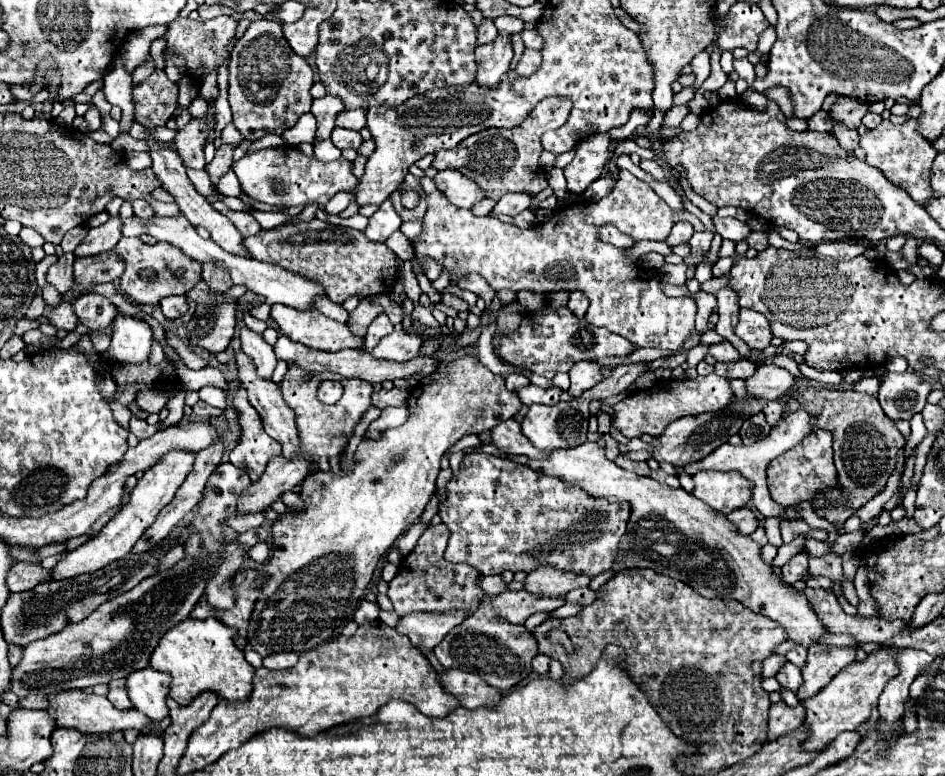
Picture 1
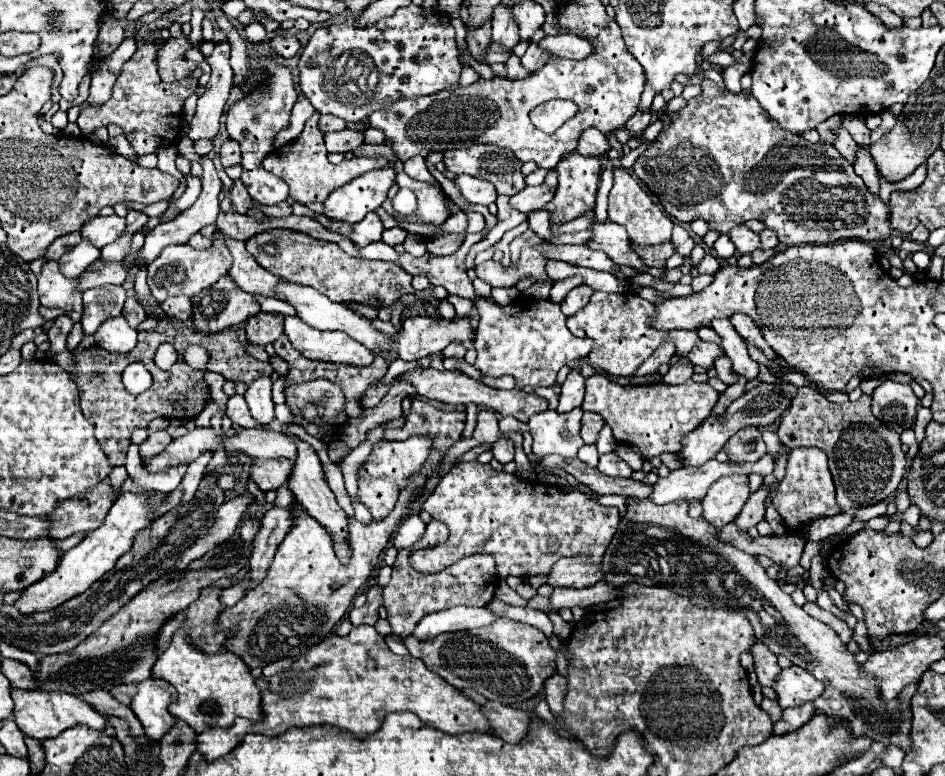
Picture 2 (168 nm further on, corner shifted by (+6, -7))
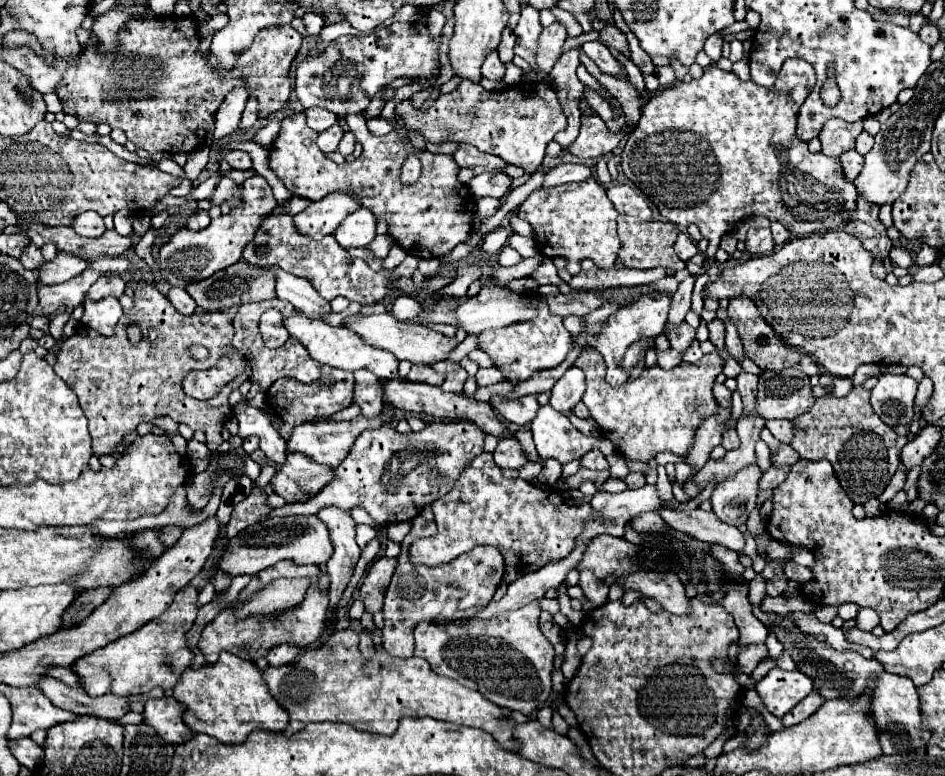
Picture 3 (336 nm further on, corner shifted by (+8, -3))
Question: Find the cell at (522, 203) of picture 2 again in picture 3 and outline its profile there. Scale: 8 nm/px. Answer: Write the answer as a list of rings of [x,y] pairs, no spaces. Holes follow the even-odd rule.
[[[561,163],[553,167],[545,175],[543,187],[553,187],[553,185],[563,185],[563,183],[573,183],[573,181],[585,181],[591,177],[591,169],[583,163]]]

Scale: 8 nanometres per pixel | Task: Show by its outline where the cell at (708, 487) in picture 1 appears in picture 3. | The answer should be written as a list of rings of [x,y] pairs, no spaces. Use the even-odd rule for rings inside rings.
[[[747,465],[723,479],[711,495],[713,513],[727,525],[745,525],[749,513],[755,509],[761,475],[763,471],[757,465]]]

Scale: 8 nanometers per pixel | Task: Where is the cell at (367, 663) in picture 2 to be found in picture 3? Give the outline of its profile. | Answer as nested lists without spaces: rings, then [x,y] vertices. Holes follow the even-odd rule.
[[[351,629],[333,631],[325,645],[303,651],[301,657],[295,661],[295,665],[265,669],[265,681],[269,685],[271,695],[277,697],[277,703],[281,703],[281,707],[287,709],[289,717],[291,717],[287,729],[283,731],[285,737],[295,735],[307,723],[323,723],[323,721],[349,723],[349,725],[355,725],[355,729],[359,729],[359,731],[377,733],[377,735],[393,735],[397,731],[399,719],[403,719],[403,717],[433,717],[433,719],[481,729],[485,733],[491,733],[491,737],[497,741],[499,749],[507,749],[513,753],[519,751],[521,745],[513,737],[515,721],[513,721],[509,709],[491,703],[481,693],[467,689],[449,677],[441,677],[441,675],[433,673],[429,663],[421,657],[409,657],[409,659],[389,657],[389,653],[385,653],[385,649],[377,647],[375,657],[371,661],[367,661],[361,657],[361,651],[357,645],[359,645],[359,639],[357,639],[355,631],[351,631]]]

